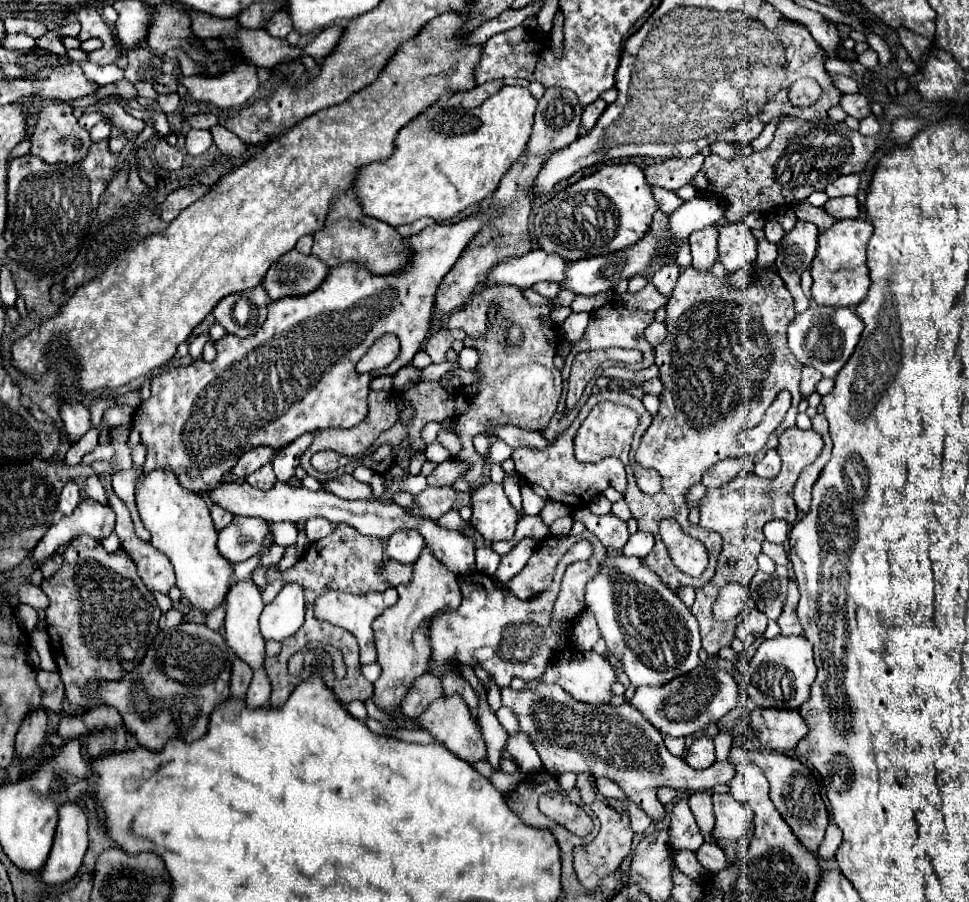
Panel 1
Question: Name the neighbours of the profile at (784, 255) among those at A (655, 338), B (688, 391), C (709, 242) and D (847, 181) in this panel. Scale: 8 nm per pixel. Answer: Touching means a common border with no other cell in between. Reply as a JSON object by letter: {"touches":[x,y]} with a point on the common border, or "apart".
{"A":"apart","B":{"touches":[786,286]},"C":"apart","D":"apart"}

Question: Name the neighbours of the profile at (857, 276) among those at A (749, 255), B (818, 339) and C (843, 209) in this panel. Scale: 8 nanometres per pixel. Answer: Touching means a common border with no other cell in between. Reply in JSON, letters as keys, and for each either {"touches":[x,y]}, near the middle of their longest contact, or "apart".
{"A":"apart","B":{"touches":[833,306]},"C":{"touches":[847,218]}}

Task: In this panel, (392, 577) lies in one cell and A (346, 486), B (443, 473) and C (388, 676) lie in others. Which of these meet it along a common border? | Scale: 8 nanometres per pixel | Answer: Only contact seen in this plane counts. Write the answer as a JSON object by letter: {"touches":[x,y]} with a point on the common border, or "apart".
{"A":"apart","B":"apart","C":{"touches":[410,578]}}

